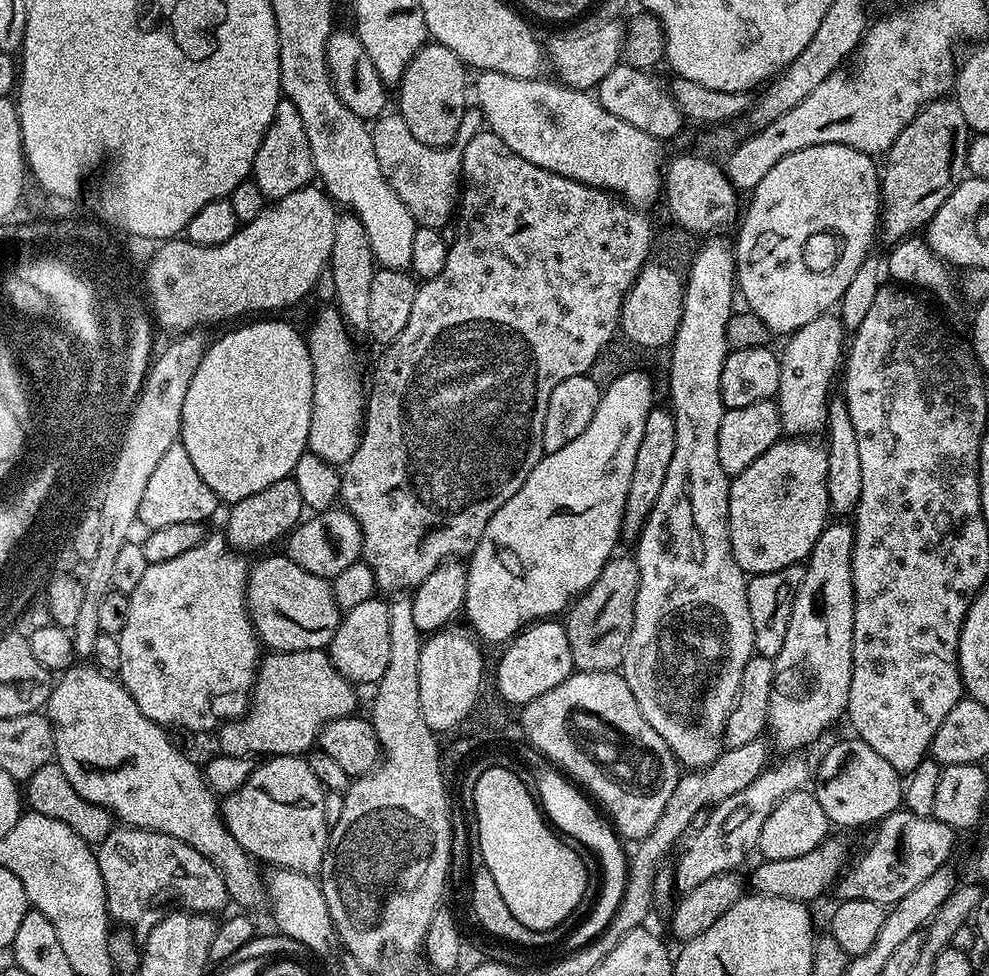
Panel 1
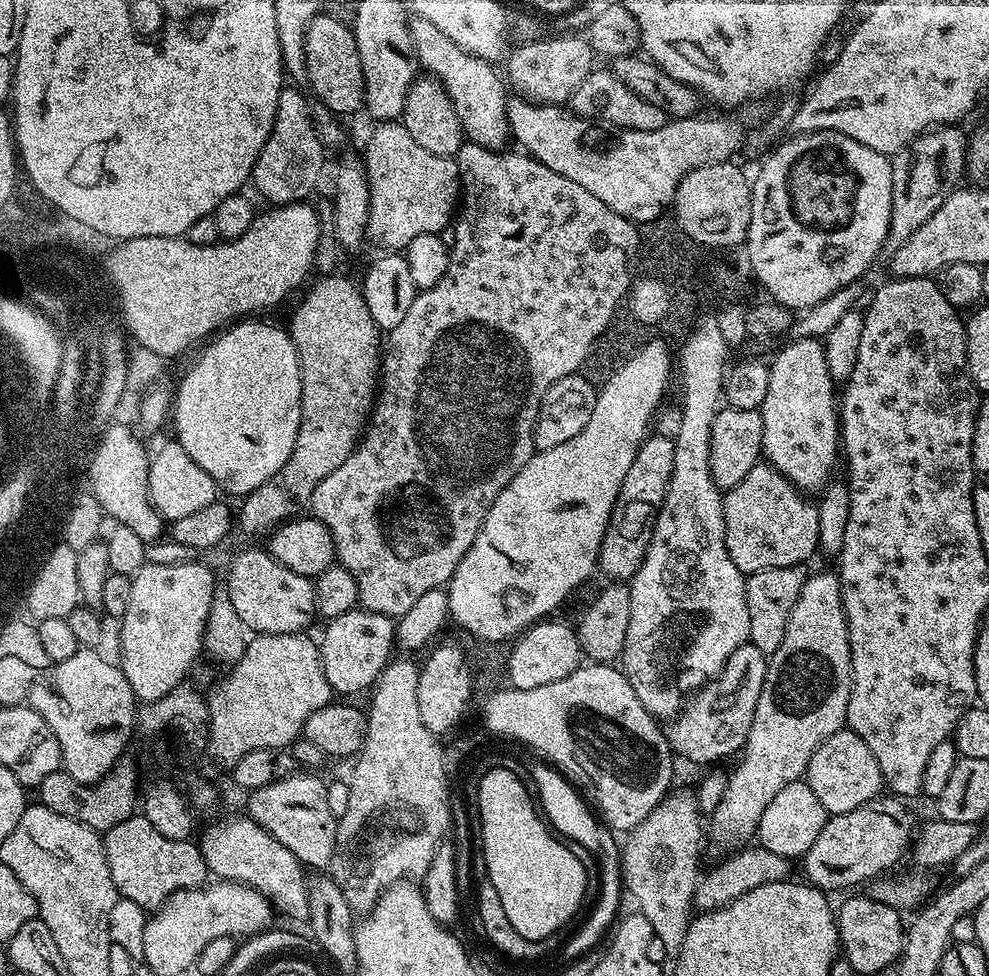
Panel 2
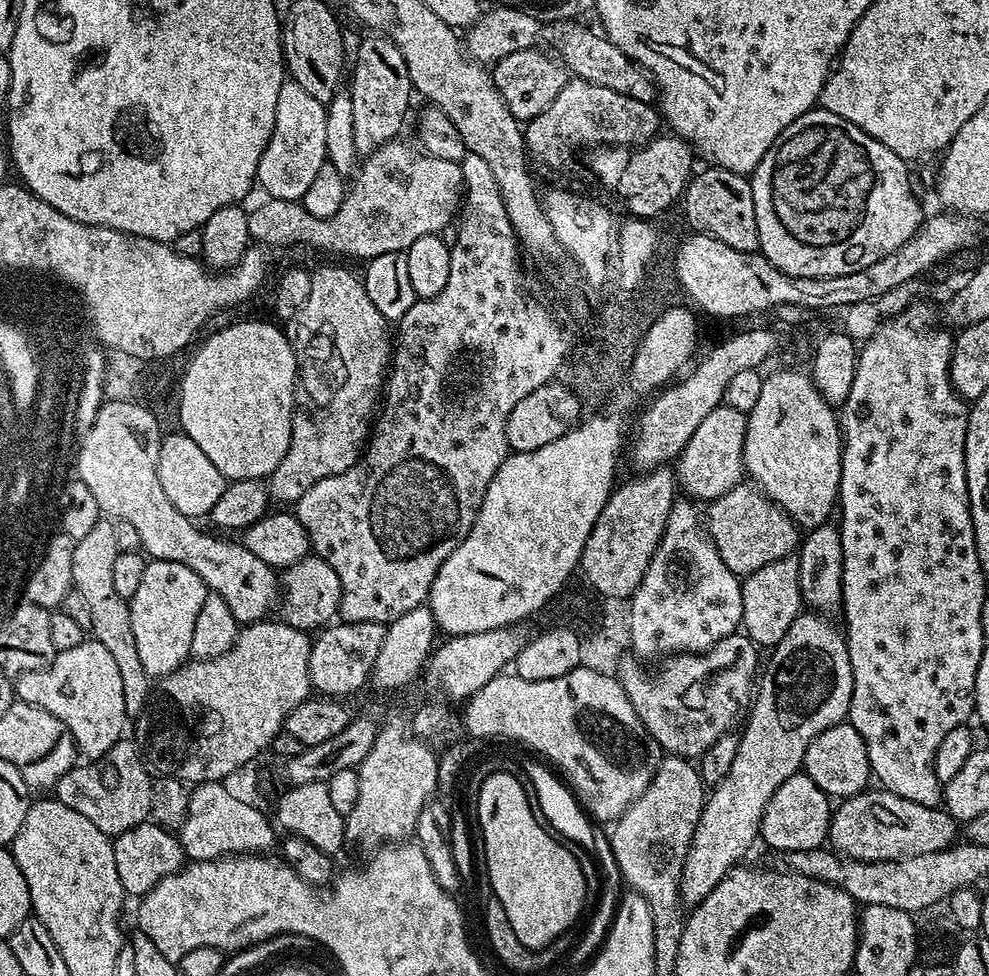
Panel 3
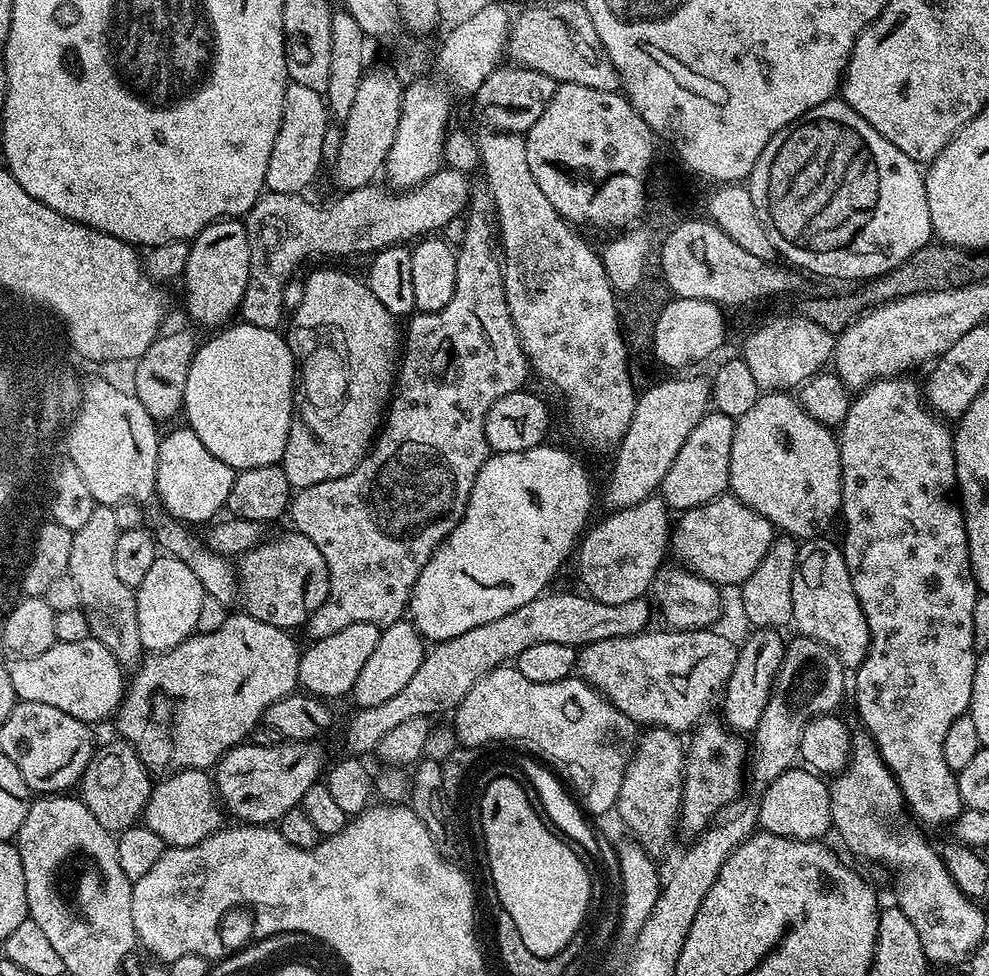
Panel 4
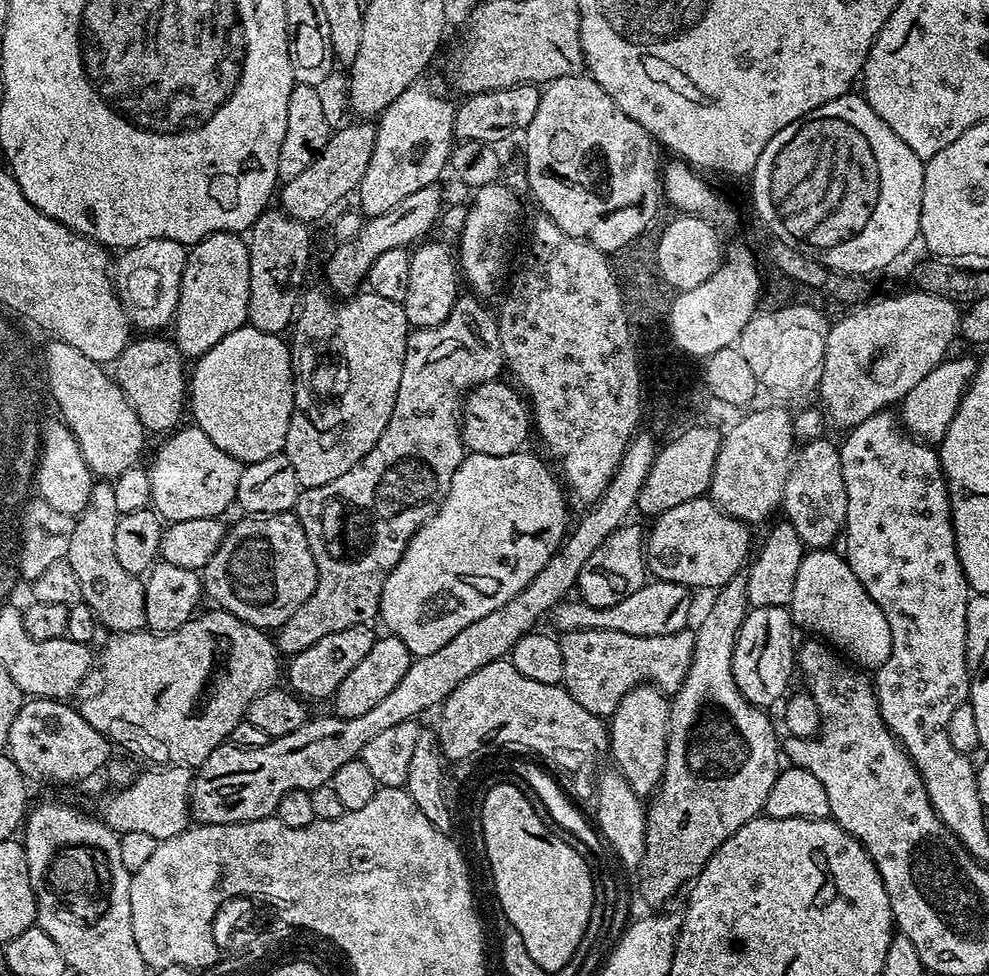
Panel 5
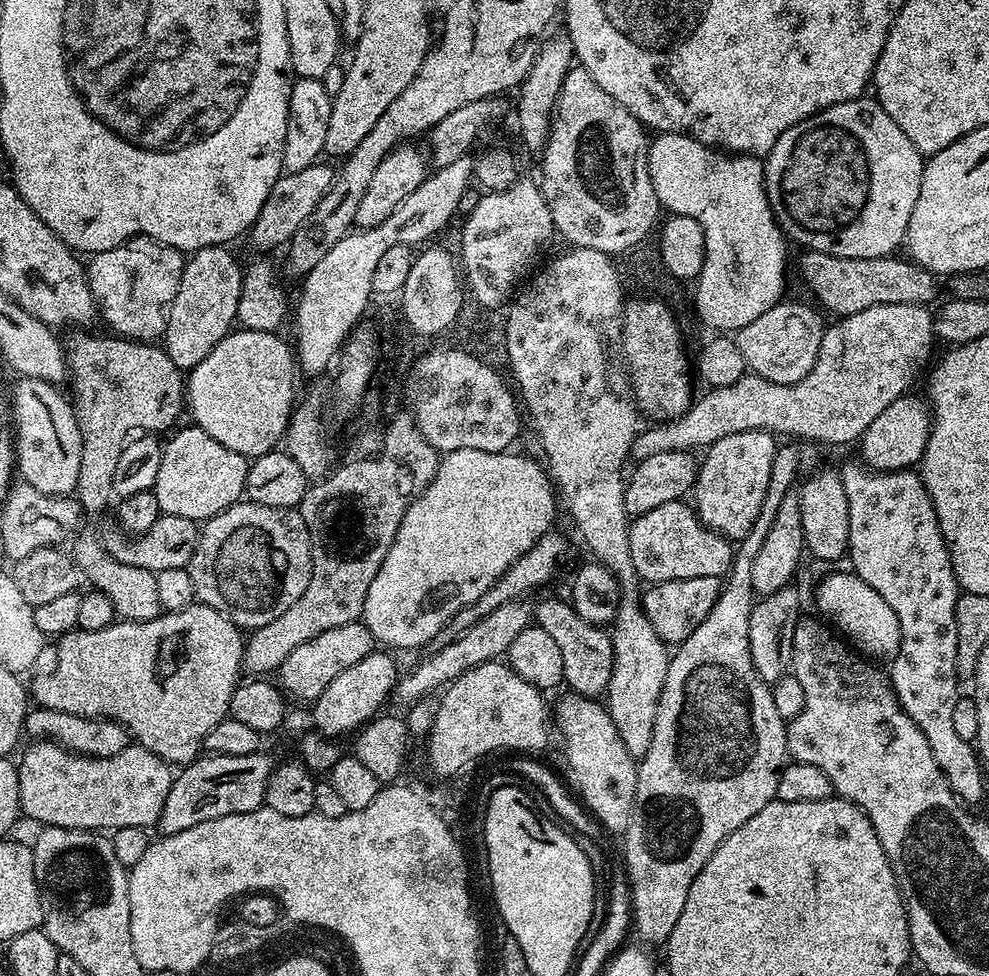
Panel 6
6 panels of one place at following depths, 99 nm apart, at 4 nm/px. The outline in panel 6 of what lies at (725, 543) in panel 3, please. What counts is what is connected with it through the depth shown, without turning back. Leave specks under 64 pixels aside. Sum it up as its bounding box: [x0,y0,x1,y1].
[628,500,733,585]

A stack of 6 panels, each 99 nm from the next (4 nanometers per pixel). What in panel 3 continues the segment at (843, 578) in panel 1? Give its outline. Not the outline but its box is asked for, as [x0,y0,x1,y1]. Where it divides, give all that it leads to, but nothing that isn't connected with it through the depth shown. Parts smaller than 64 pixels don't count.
[680,610,854,905]

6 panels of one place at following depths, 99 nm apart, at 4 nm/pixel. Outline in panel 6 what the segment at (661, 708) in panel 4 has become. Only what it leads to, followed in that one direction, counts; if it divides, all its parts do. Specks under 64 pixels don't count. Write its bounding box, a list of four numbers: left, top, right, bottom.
[534,600,614,698]

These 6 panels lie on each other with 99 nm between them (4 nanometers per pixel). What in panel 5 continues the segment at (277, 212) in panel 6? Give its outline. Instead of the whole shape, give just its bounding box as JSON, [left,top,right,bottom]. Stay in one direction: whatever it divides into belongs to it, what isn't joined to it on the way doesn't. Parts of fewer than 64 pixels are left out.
[278,122,376,225]

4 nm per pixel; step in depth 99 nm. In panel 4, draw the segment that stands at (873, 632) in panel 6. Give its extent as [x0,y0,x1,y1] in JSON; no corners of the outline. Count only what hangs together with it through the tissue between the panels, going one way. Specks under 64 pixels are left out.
[792,538,872,670]

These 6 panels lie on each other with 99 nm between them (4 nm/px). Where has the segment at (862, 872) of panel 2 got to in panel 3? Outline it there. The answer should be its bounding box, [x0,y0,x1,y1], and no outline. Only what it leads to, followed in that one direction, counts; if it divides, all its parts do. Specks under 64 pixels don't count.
[826,790,958,862]

